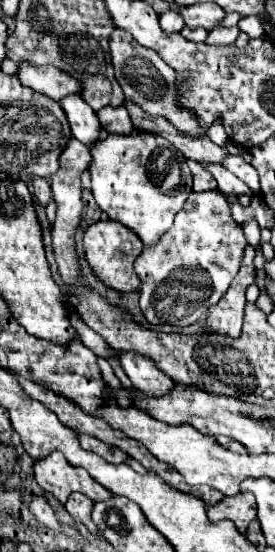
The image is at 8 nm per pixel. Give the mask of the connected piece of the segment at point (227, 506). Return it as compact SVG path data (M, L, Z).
M243 492L237 496L225 496L219 504L207 508L207 516L211 522L219 522L223 518L229 518L231 522L235 522L237 530L241 534L245 534L249 522L255 520L255 516L257 516L253 494Z

